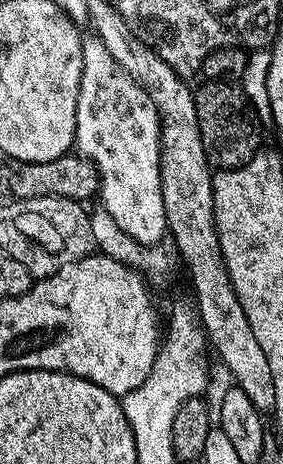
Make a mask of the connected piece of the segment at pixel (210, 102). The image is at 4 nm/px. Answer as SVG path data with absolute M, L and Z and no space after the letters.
M205 81L195 89L195 111L199 115L199 135L203 139L203 151L210 166L222 169L238 169L262 148L261 121L253 105L240 93L237 85L218 81Z

